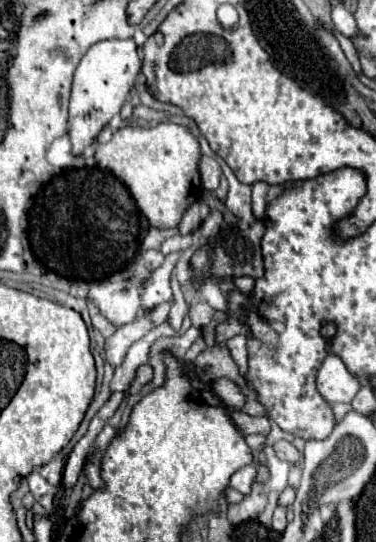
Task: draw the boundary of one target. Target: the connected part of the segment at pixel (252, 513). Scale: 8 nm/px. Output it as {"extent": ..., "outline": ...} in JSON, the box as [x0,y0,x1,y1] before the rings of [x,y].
{"extent":[227,483,267,523],"outline":[[[259,483],[251,485],[251,491],[243,497],[241,503],[227,507],[227,519],[231,523],[243,523],[247,519],[255,519],[267,503],[267,495],[261,491]]]}

